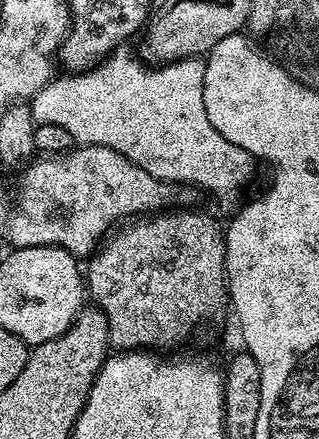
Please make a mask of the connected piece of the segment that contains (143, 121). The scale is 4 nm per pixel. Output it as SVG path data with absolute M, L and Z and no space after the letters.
M117 50L111 53L93 68L82 72L63 74L64 76L57 75L49 80L46 86L42 86L42 90L38 90L30 98L32 116L37 124L57 124L62 126L62 130L70 130L73 141L80 146L93 144L94 146L106 146L110 150L118 150L118 154L122 154L126 158L130 158L130 162L142 166L142 170L146 170L146 174L150 174L155 180L167 180L174 186L197 184L198 187L205 188L208 192L217 192L220 196L234 191L235 188L242 187L252 176L254 158L246 150L242 150L242 146L234 146L234 142L230 142L230 138L222 138L222 134L218 134L218 130L214 130L214 126L210 126L210 118L206 118L206 106L202 102L205 61L200 58L189 58L174 60L165 63L163 66L149 66L143 59L137 58L135 55L132 57L130 53L124 51L128 50Z

